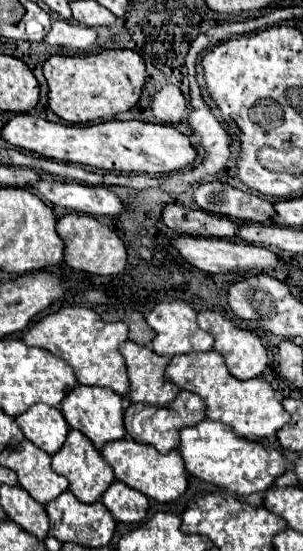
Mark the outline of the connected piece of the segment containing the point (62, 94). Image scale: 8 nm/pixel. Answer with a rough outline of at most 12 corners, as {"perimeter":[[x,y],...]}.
{"perimeter":[[130,49],[42,65],[50,109],[68,123],[114,119],[142,93]]}

